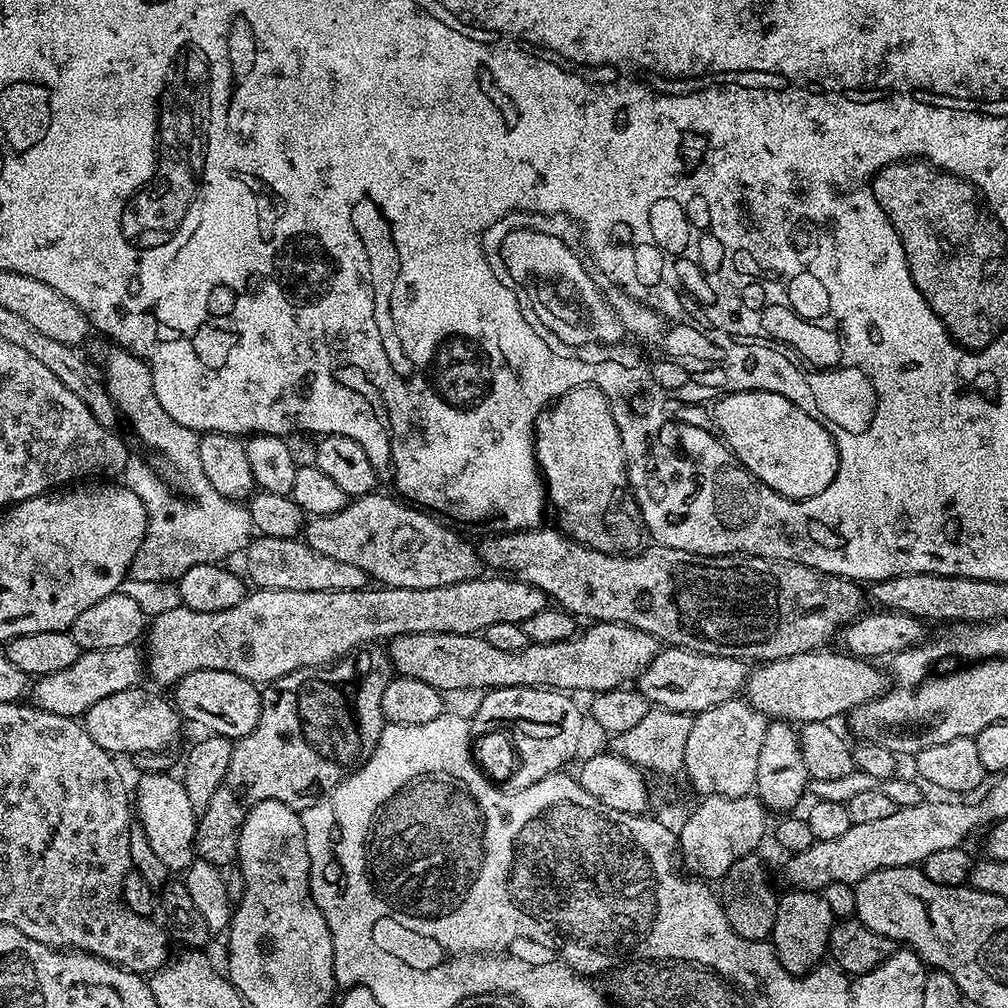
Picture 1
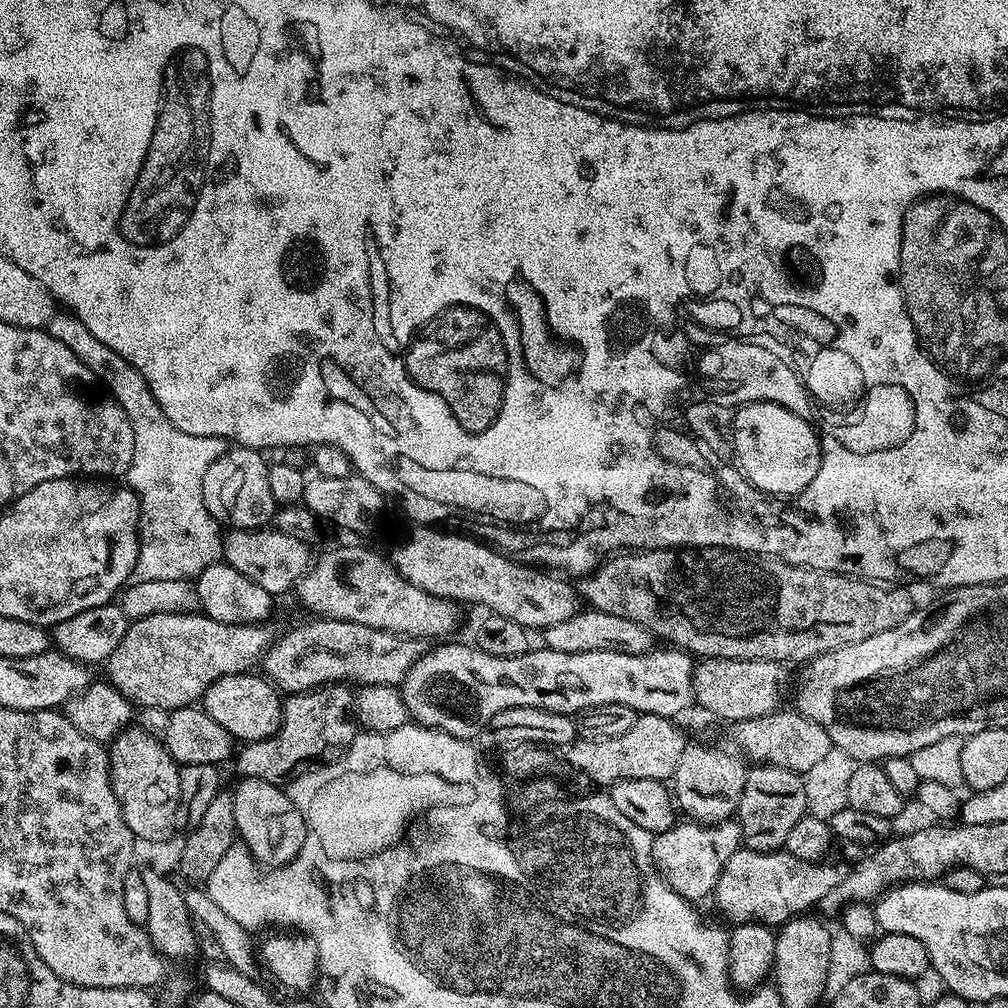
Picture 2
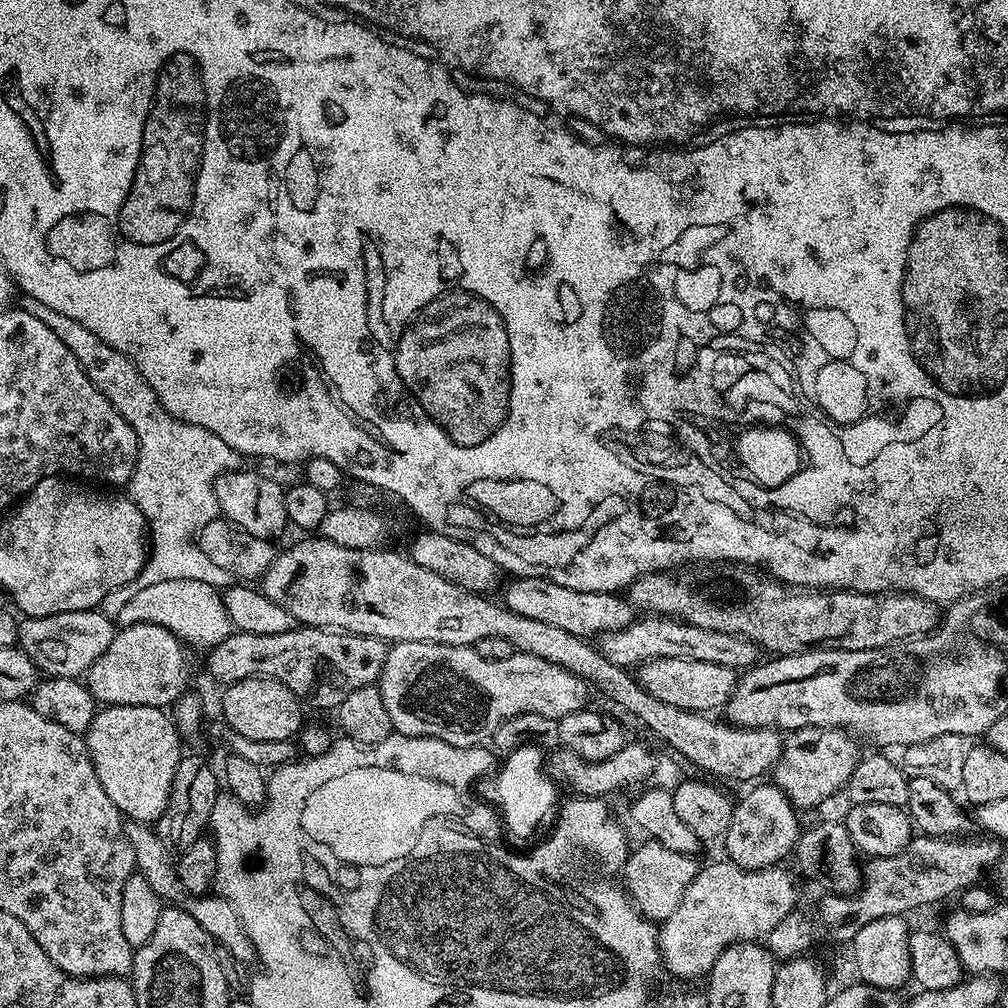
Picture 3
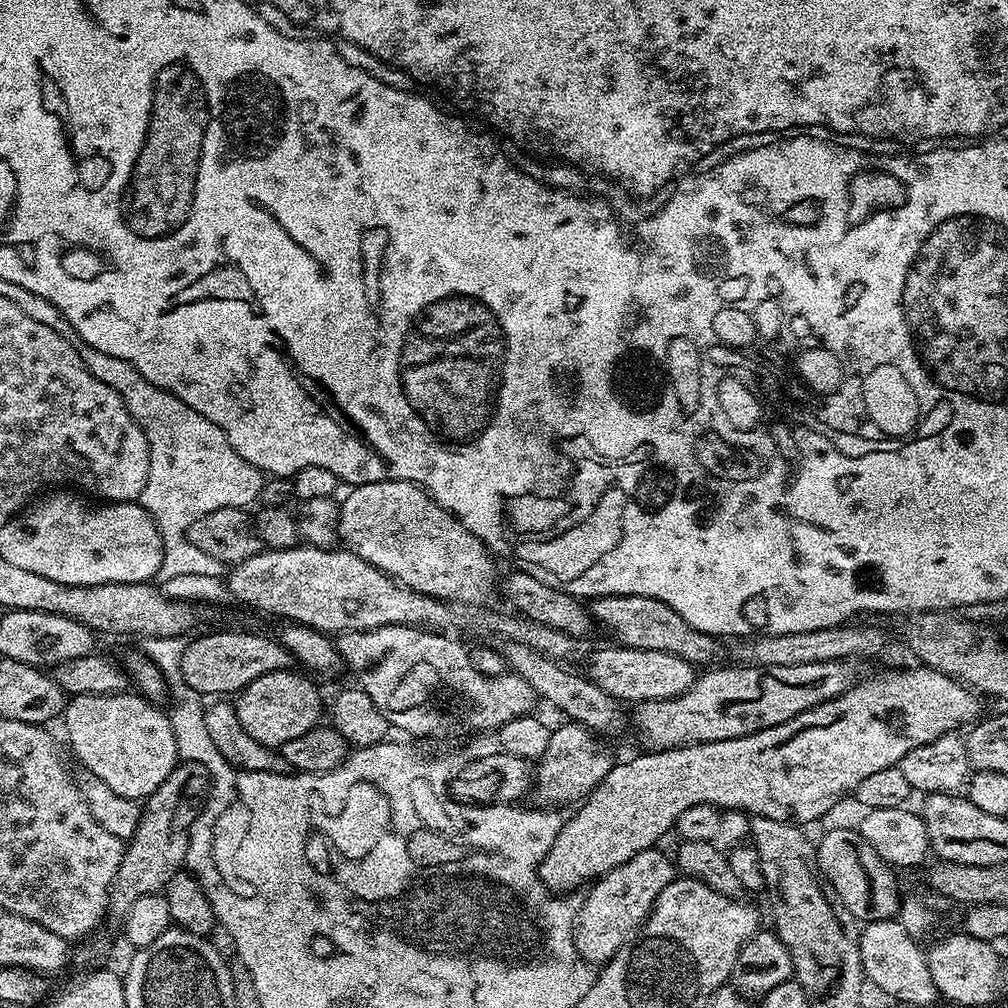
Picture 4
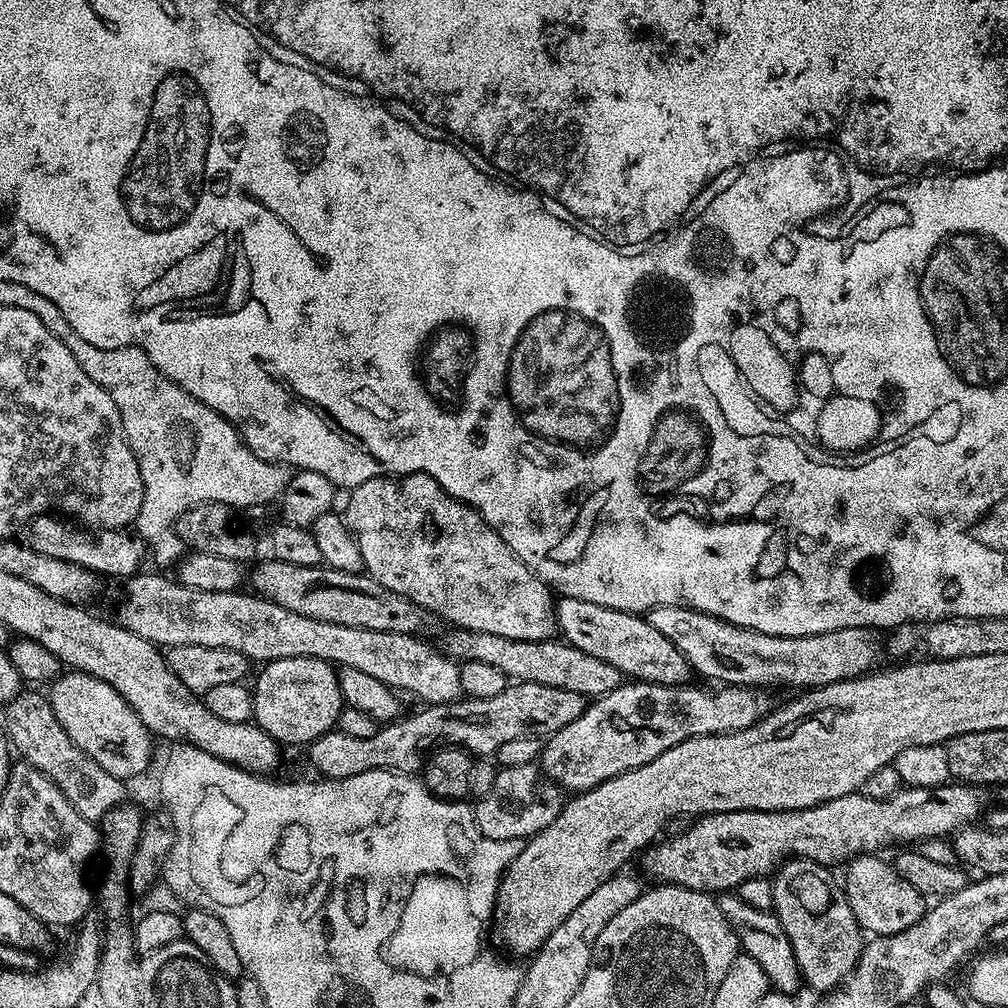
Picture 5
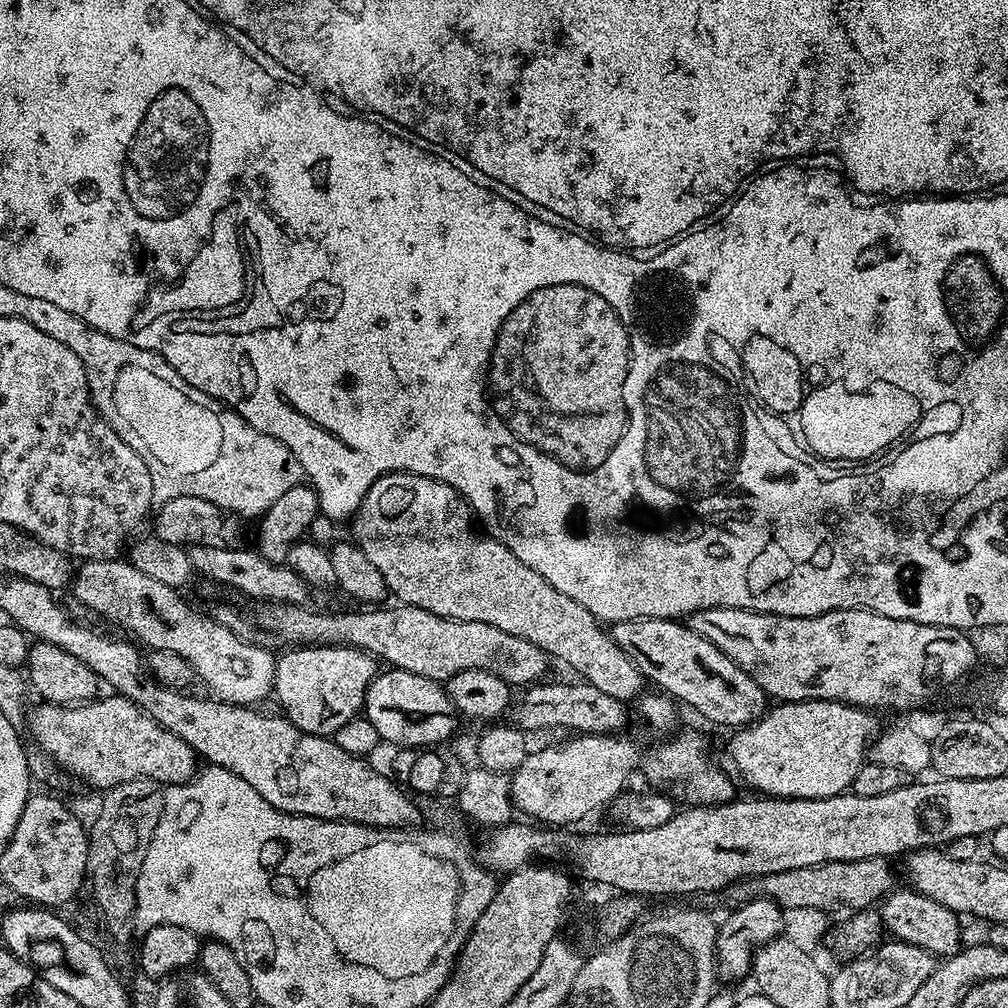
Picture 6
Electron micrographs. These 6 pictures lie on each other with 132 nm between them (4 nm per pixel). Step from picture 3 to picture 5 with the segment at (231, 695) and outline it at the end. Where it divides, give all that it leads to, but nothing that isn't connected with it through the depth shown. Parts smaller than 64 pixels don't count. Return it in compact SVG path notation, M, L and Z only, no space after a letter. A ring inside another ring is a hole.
M282 658L281 660L269 660L263 665L260 677L256 680L256 689L250 692L250 712L254 715L254 722L270 738L274 738L277 744L301 744L307 746L314 743L318 737L336 728L340 717L340 711L346 707L344 695L340 689L340 677L337 669L327 660L318 658Z

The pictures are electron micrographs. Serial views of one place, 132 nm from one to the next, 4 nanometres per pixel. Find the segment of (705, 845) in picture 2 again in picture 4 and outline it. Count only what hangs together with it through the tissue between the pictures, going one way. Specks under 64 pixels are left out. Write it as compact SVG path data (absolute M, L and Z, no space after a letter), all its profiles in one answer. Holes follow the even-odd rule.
M659 847L647 848L622 862L587 889L588 897L579 905L574 925L578 954L593 966L603 966L633 935L652 912L658 894L674 879L674 864L660 853Z

